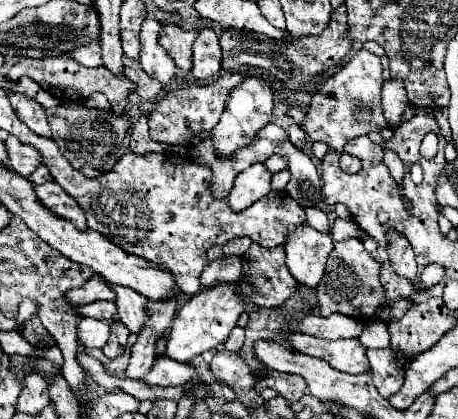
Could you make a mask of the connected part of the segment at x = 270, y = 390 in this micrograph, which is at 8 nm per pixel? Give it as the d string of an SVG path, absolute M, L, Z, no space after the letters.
M268 369L268 375L264 379L258 381L256 391L260 393L260 397L274 399L274 397L284 397L288 403L296 403L302 399L304 391L306 391L306 381L300 375L290 375L290 373L278 373Z

